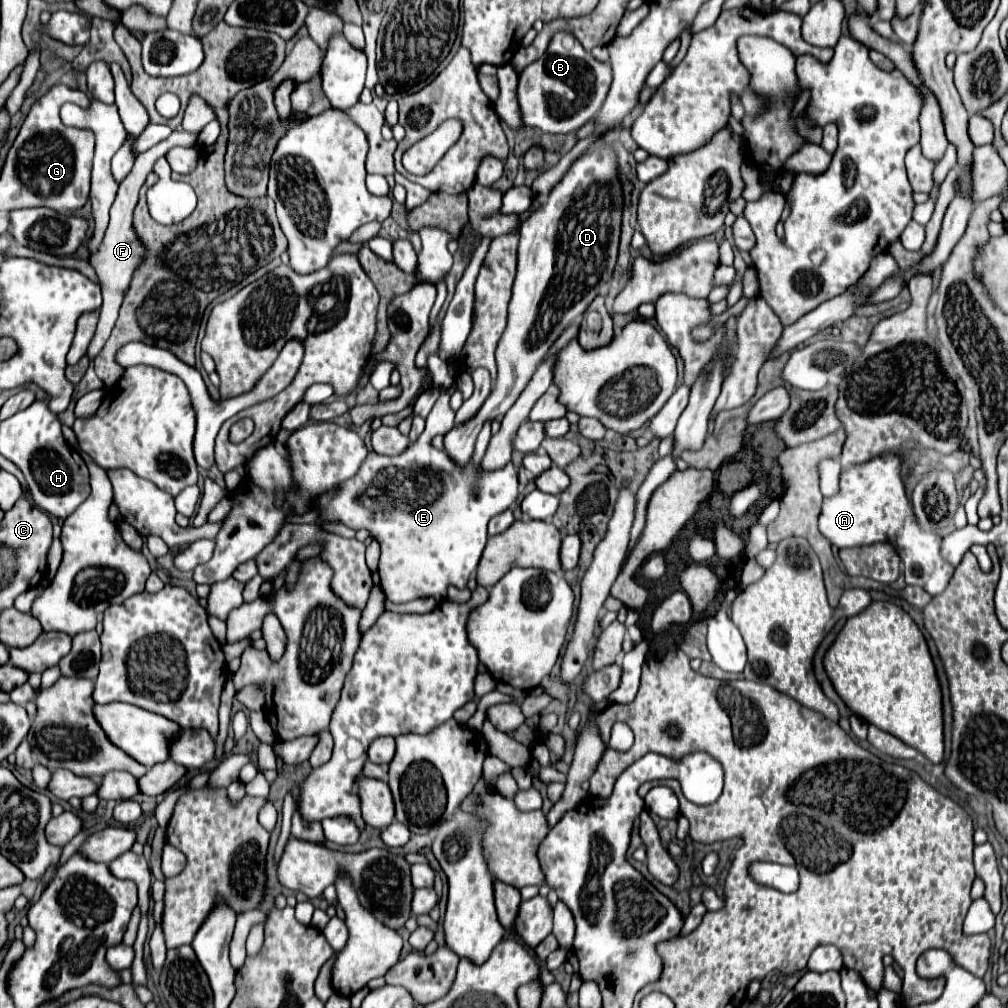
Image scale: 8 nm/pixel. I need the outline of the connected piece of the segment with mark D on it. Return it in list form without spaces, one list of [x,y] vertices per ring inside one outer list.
[[[598,146],[582,154],[564,174],[564,178],[552,188],[548,200],[536,206],[532,214],[522,222],[520,246],[518,246],[518,274],[508,308],[508,326],[496,348],[496,362],[498,362],[496,384],[492,388],[492,394],[480,408],[480,412],[470,422],[452,428],[444,436],[444,452],[460,468],[464,468],[470,462],[474,452],[474,442],[478,432],[482,430],[484,420],[500,418],[512,408],[512,404],[516,402],[516,398],[532,378],[534,370],[538,368],[538,364],[546,358],[552,344],[560,338],[560,334],[576,316],[584,314],[588,304],[600,294],[600,284],[602,286],[608,284],[618,260],[622,214],[624,214],[624,188],[620,180],[618,154],[612,146]]]

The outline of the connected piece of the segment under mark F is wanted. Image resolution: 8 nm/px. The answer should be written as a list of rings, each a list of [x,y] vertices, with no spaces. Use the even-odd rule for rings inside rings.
[[[176,130],[172,132],[166,140],[162,140],[160,144],[152,146],[150,150],[142,152],[138,158],[136,158],[136,164],[132,168],[132,172],[120,182],[120,190],[118,190],[118,196],[110,208],[110,224],[108,224],[108,230],[104,234],[104,240],[100,244],[100,250],[90,258],[92,260],[92,266],[100,278],[100,286],[102,286],[102,296],[104,296],[104,302],[102,302],[102,310],[100,310],[100,320],[98,320],[98,328],[96,328],[96,334],[90,342],[90,348],[88,348],[88,356],[90,358],[96,358],[96,354],[102,350],[104,342],[108,340],[112,328],[114,328],[114,322],[118,318],[118,310],[120,310],[120,304],[122,304],[122,296],[124,296],[124,290],[128,288],[130,280],[132,280],[132,274],[136,272],[136,268],[144,262],[146,254],[148,254],[148,246],[144,246],[144,240],[136,234],[136,228],[132,226],[132,218],[134,218],[134,208],[136,208],[136,202],[138,202],[138,190],[140,186],[144,184],[146,176],[154,170],[154,164],[160,156],[168,154],[168,150],[176,148],[176,146],[194,146],[196,144],[196,134],[192,132],[186,132],[186,130]]]

